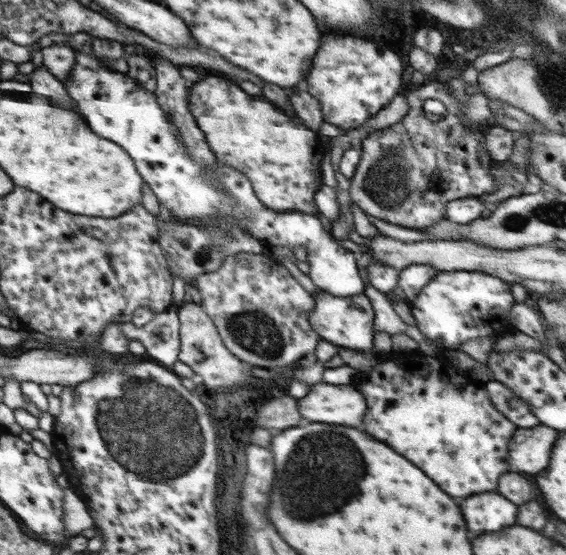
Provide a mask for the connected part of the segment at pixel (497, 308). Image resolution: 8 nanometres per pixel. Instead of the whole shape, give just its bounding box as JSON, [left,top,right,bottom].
[410,271,515,350]

